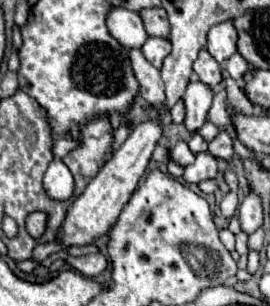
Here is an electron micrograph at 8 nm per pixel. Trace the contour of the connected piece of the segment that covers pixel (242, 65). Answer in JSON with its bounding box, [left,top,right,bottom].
[226,52,248,80]

